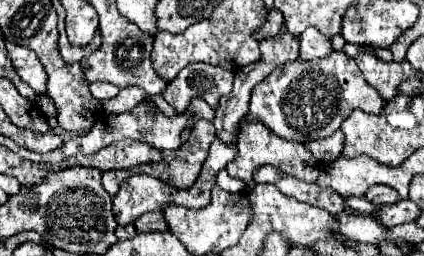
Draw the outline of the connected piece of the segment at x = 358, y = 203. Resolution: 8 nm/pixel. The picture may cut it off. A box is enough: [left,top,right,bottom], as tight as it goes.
[346,197,379,216]

